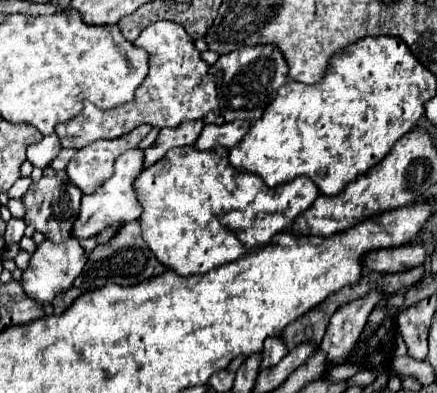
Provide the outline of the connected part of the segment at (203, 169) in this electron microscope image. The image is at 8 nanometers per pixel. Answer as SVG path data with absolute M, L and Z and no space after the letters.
M194 146L172 148L164 158L140 172L136 192L144 208L140 216L142 238L160 262L180 276L206 274L212 268L242 258L254 248L266 246L274 234L290 228L300 212L306 212L320 194L318 186L306 176L270 188L262 178L256 178L256 174L238 172L228 162L228 148L224 146L212 150L196 150Z

